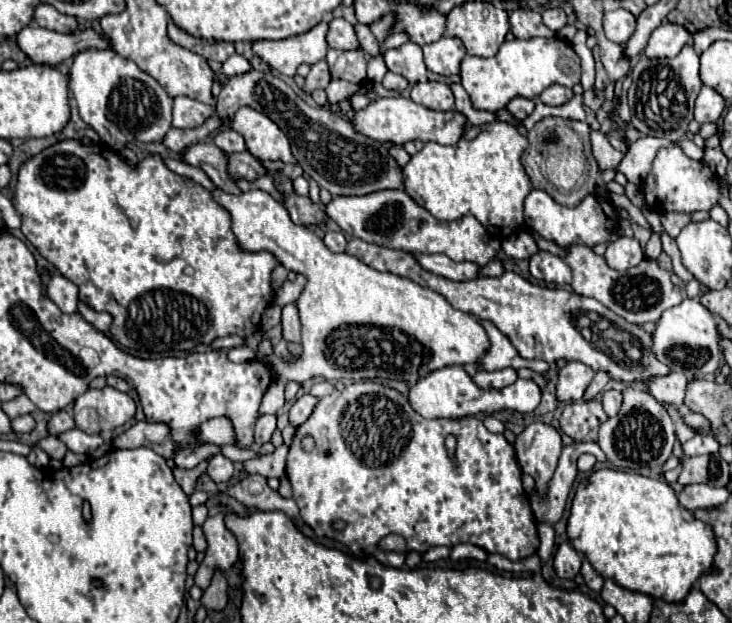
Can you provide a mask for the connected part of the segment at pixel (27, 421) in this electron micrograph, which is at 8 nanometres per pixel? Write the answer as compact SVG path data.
M23 415L23 417L13 419L11 425L13 425L13 431L15 431L15 433L29 433L29 431L33 431L35 421L33 421L31 415Z

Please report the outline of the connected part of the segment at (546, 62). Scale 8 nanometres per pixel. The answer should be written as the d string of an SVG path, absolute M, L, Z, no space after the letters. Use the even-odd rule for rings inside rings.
M557 35L505 41L497 55L487 59L467 55L461 63L461 85L469 93L473 107L485 111L499 111L517 95L537 99L549 85L557 83L571 89L579 81L581 59L575 55L569 41L563 41Z

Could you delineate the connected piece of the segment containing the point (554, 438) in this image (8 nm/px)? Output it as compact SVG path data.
M535 421L515 439L513 447L521 471L531 475L537 483L537 493L545 495L563 447L559 431L553 425Z

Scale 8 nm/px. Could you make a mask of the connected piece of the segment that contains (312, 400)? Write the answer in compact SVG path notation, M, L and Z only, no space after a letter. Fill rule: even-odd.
M305 393L305 395L297 397L293 407L289 409L289 423L293 427L299 427L301 423L305 423L307 417L313 413L315 405L317 405L317 397L313 397L311 393Z

